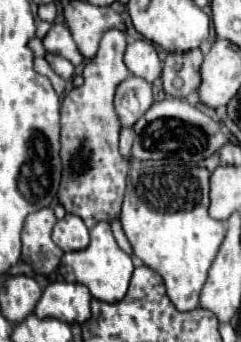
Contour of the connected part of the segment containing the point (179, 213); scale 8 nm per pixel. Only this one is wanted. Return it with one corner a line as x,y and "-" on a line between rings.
135,165
127,175
127,191
121,211
123,231
133,247
133,255
143,261
143,265
155,269
167,287
167,295
177,311
191,311
199,305
199,293
205,285
207,271
225,239
225,225
209,217
209,171
205,167
187,165
161,165
161,167
141,167

